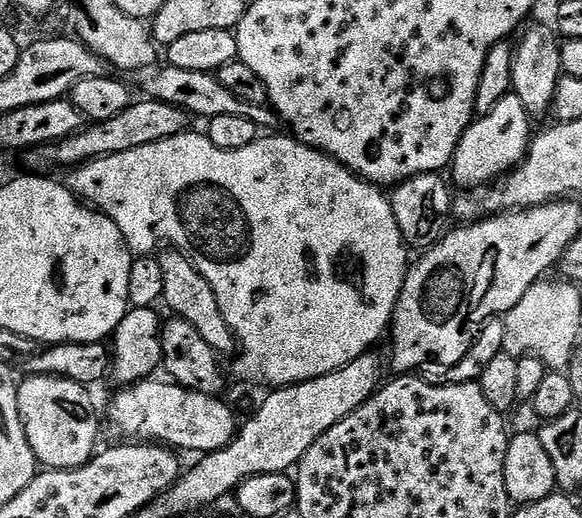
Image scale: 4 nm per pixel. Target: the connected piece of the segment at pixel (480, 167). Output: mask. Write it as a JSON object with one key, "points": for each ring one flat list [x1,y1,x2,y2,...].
{"points":[[508,95,499,100,497,107,484,117,476,116,471,126,463,133,455,149,455,160,449,166,449,173,455,176,454,184,470,191,490,186,504,178,527,156,527,146,533,136,532,118,527,116,521,99]]}

